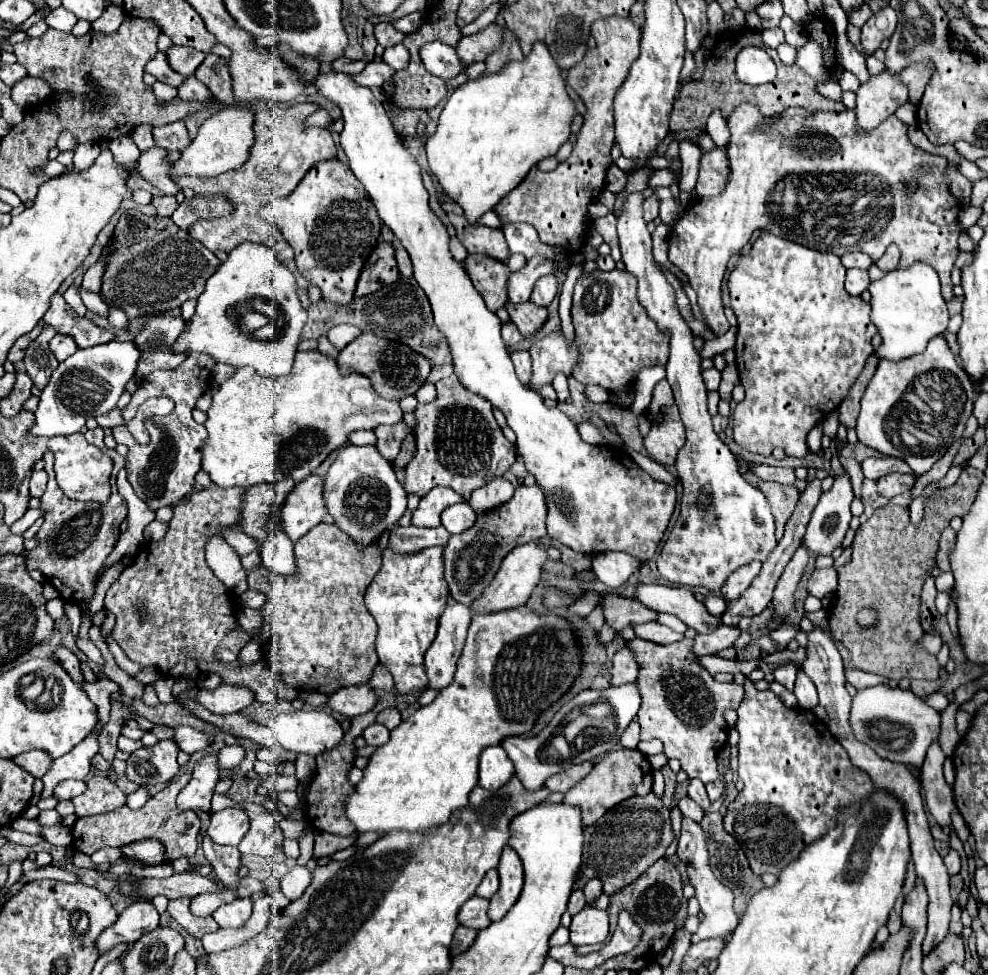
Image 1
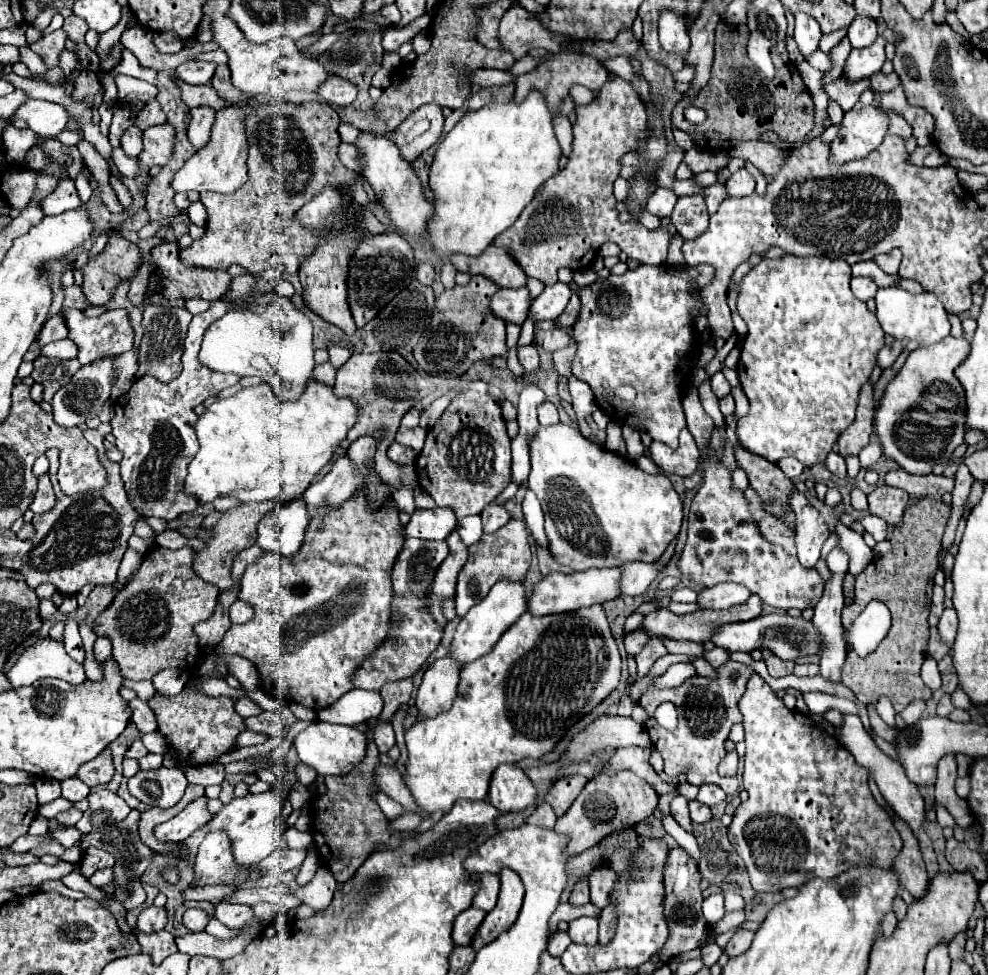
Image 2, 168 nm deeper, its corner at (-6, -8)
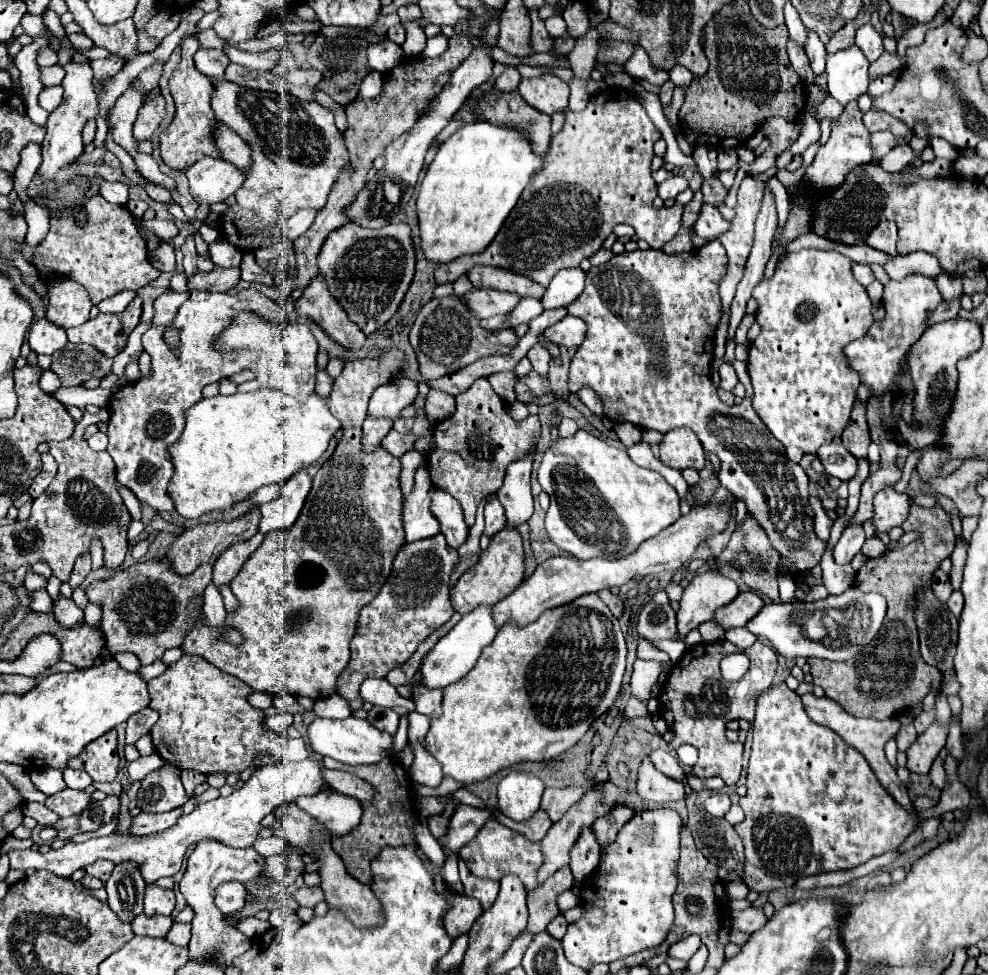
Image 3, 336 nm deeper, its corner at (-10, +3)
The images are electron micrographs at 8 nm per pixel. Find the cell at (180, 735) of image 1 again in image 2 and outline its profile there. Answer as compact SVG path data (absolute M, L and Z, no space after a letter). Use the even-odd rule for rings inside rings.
M243 731L237 741L235 741L235 749L241 749L241 747L251 747L251 745L261 745L265 743L267 737L261 735L261 733L253 733L253 731Z

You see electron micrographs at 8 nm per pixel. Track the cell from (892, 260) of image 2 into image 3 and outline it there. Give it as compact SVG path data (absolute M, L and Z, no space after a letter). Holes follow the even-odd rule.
M881 220L881 224L877 224L869 232L865 242L869 246L889 254L889 256L897 256L897 250L895 250L895 244L897 244L897 226L891 220Z

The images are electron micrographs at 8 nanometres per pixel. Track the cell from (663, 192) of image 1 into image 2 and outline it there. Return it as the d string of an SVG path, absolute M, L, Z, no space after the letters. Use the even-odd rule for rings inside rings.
M701 195L679 197L671 213L671 223L683 239L695 239L707 229L707 207Z

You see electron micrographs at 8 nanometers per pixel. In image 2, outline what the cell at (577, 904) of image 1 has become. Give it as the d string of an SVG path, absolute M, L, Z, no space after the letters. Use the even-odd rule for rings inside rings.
M581 881L573 887L573 893L569 897L569 903L575 905L575 907L581 907L581 905L587 905L589 903L589 885L587 881Z

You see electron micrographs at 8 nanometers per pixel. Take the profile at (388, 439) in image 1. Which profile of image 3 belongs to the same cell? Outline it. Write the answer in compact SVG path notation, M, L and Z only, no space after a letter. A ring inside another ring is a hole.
M391 430L385 440L381 440L381 446L391 452L395 458L401 458L405 452L413 450L413 436L405 436L405 434L399 434L395 430Z

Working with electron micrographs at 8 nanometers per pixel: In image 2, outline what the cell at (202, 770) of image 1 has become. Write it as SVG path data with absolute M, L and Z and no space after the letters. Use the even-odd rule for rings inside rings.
M203 795L201 799L189 803L177 817L155 827L155 837L159 841L173 841L173 843L187 839L193 831L201 829L209 821L209 815L213 815L207 809L207 801L209 799Z

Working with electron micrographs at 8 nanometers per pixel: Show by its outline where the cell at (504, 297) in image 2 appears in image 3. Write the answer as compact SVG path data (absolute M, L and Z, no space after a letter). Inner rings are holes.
M471 290L465 294L465 304L467 308L471 308L473 316L481 318L489 318L489 316L497 316L497 314L509 314L517 302L519 296L511 294L511 292L499 292L499 290Z

